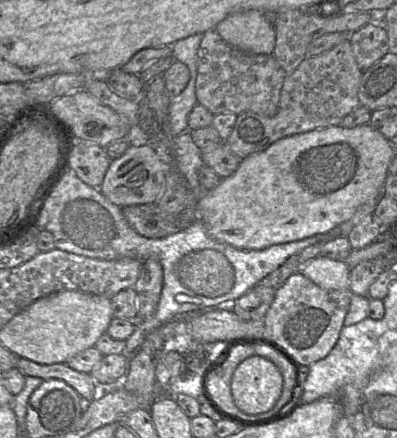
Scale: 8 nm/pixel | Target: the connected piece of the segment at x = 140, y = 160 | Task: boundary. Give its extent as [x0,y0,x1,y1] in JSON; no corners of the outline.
[99,145,175,207]

